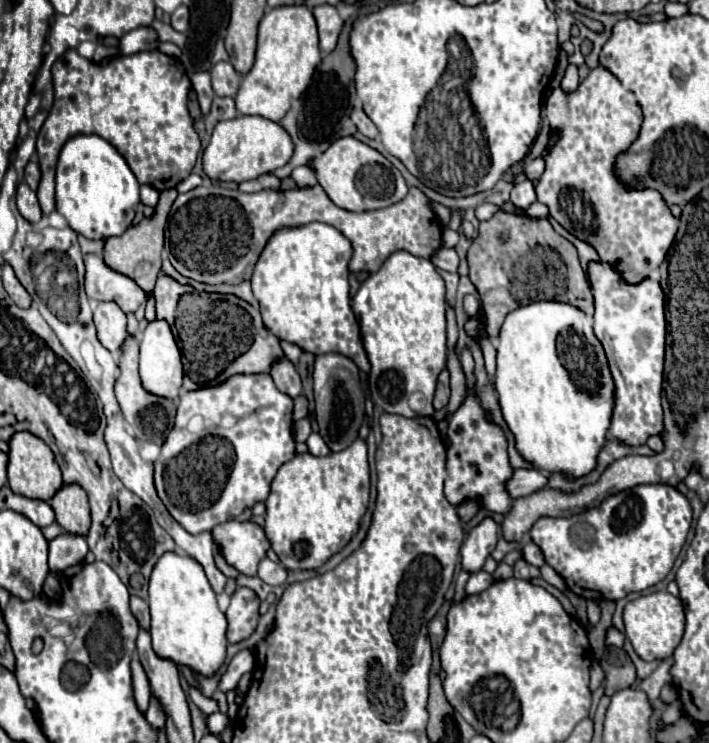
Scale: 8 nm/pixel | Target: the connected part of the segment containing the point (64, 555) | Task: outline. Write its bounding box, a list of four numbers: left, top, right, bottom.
[48,534,89,572]

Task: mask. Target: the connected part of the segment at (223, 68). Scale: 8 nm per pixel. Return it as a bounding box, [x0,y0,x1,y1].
[210,62,240,96]

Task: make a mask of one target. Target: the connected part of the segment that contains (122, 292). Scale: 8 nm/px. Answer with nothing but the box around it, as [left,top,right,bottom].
[84,254,146,314]

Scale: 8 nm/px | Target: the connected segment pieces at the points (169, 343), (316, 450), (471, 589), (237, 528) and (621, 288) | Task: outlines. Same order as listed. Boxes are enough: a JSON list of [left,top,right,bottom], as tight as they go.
[[140,320,184,400],[306,432,330,456],[464,570,494,594],[212,520,270,576],[588,260,666,444]]

